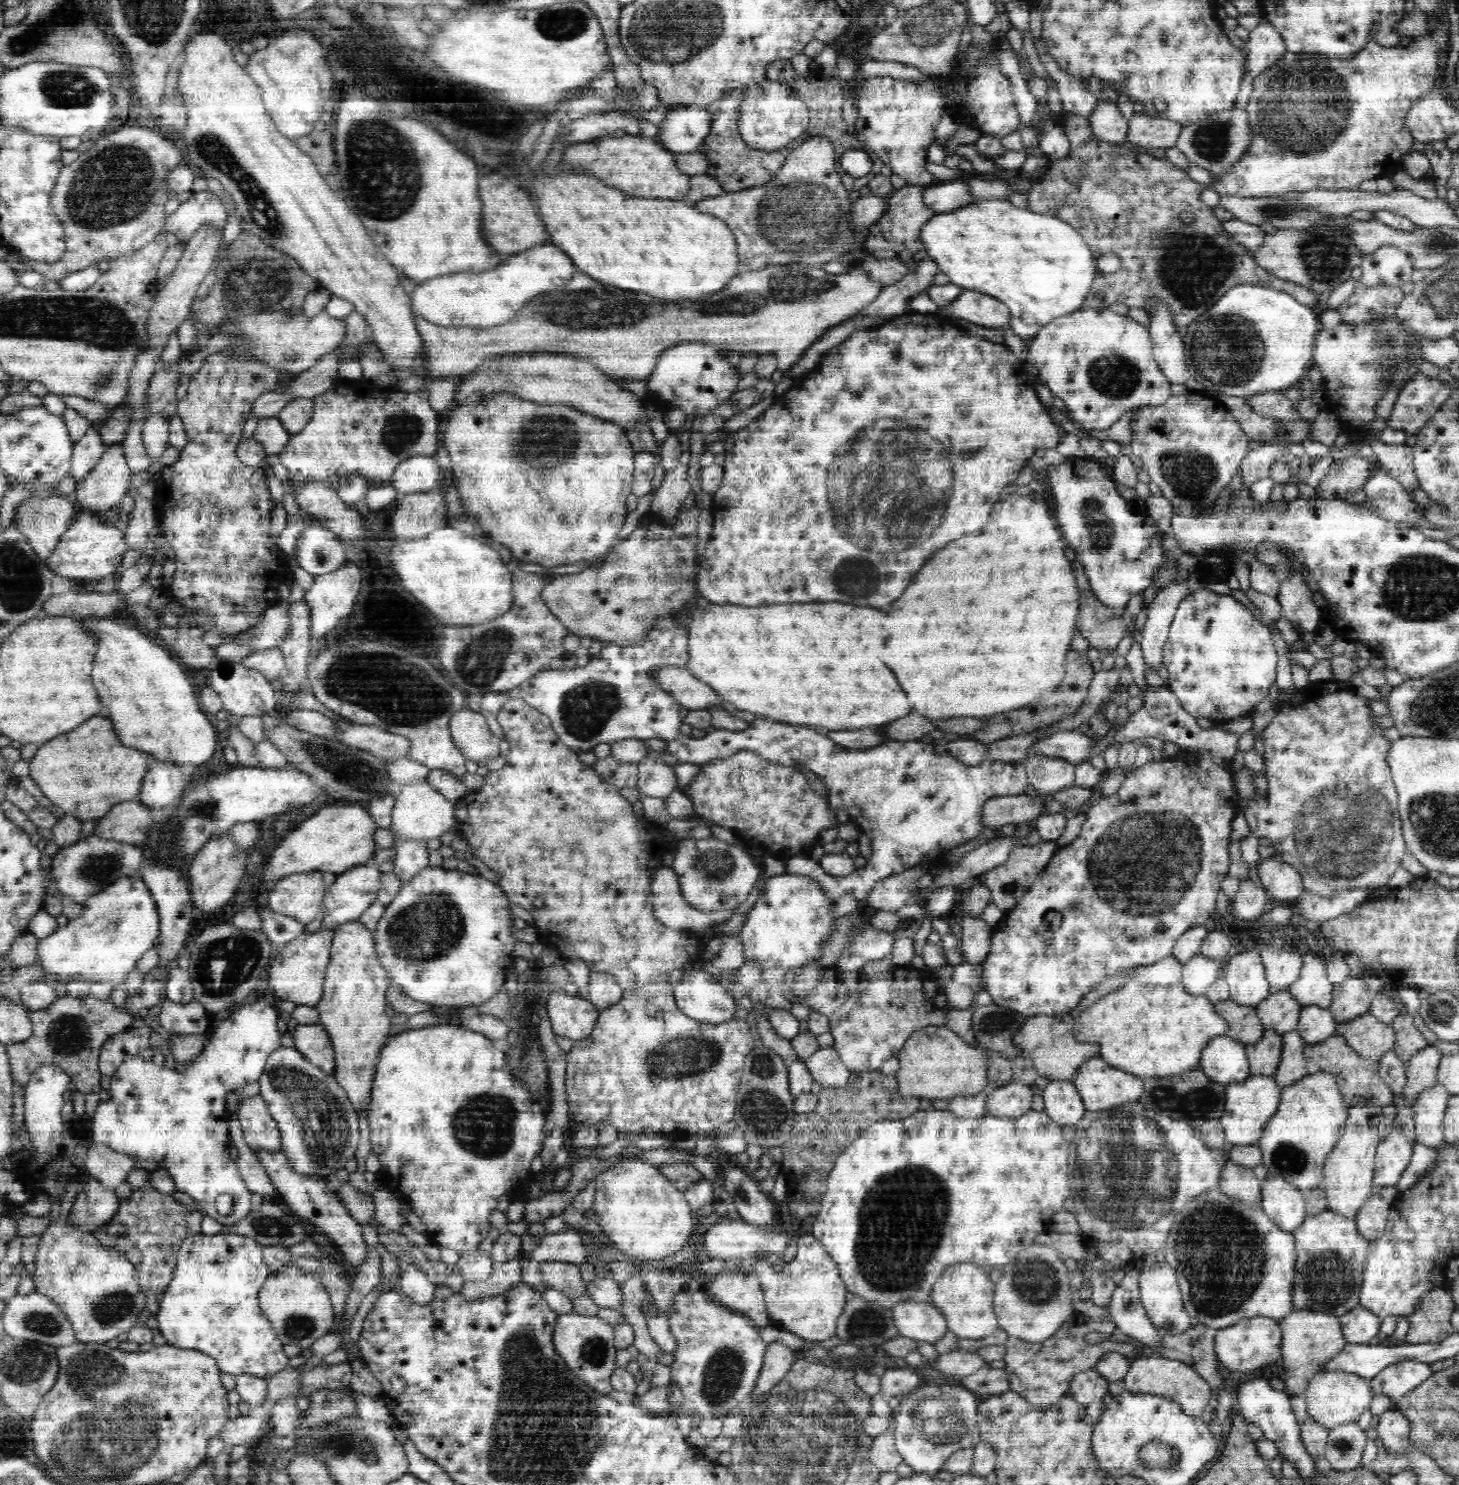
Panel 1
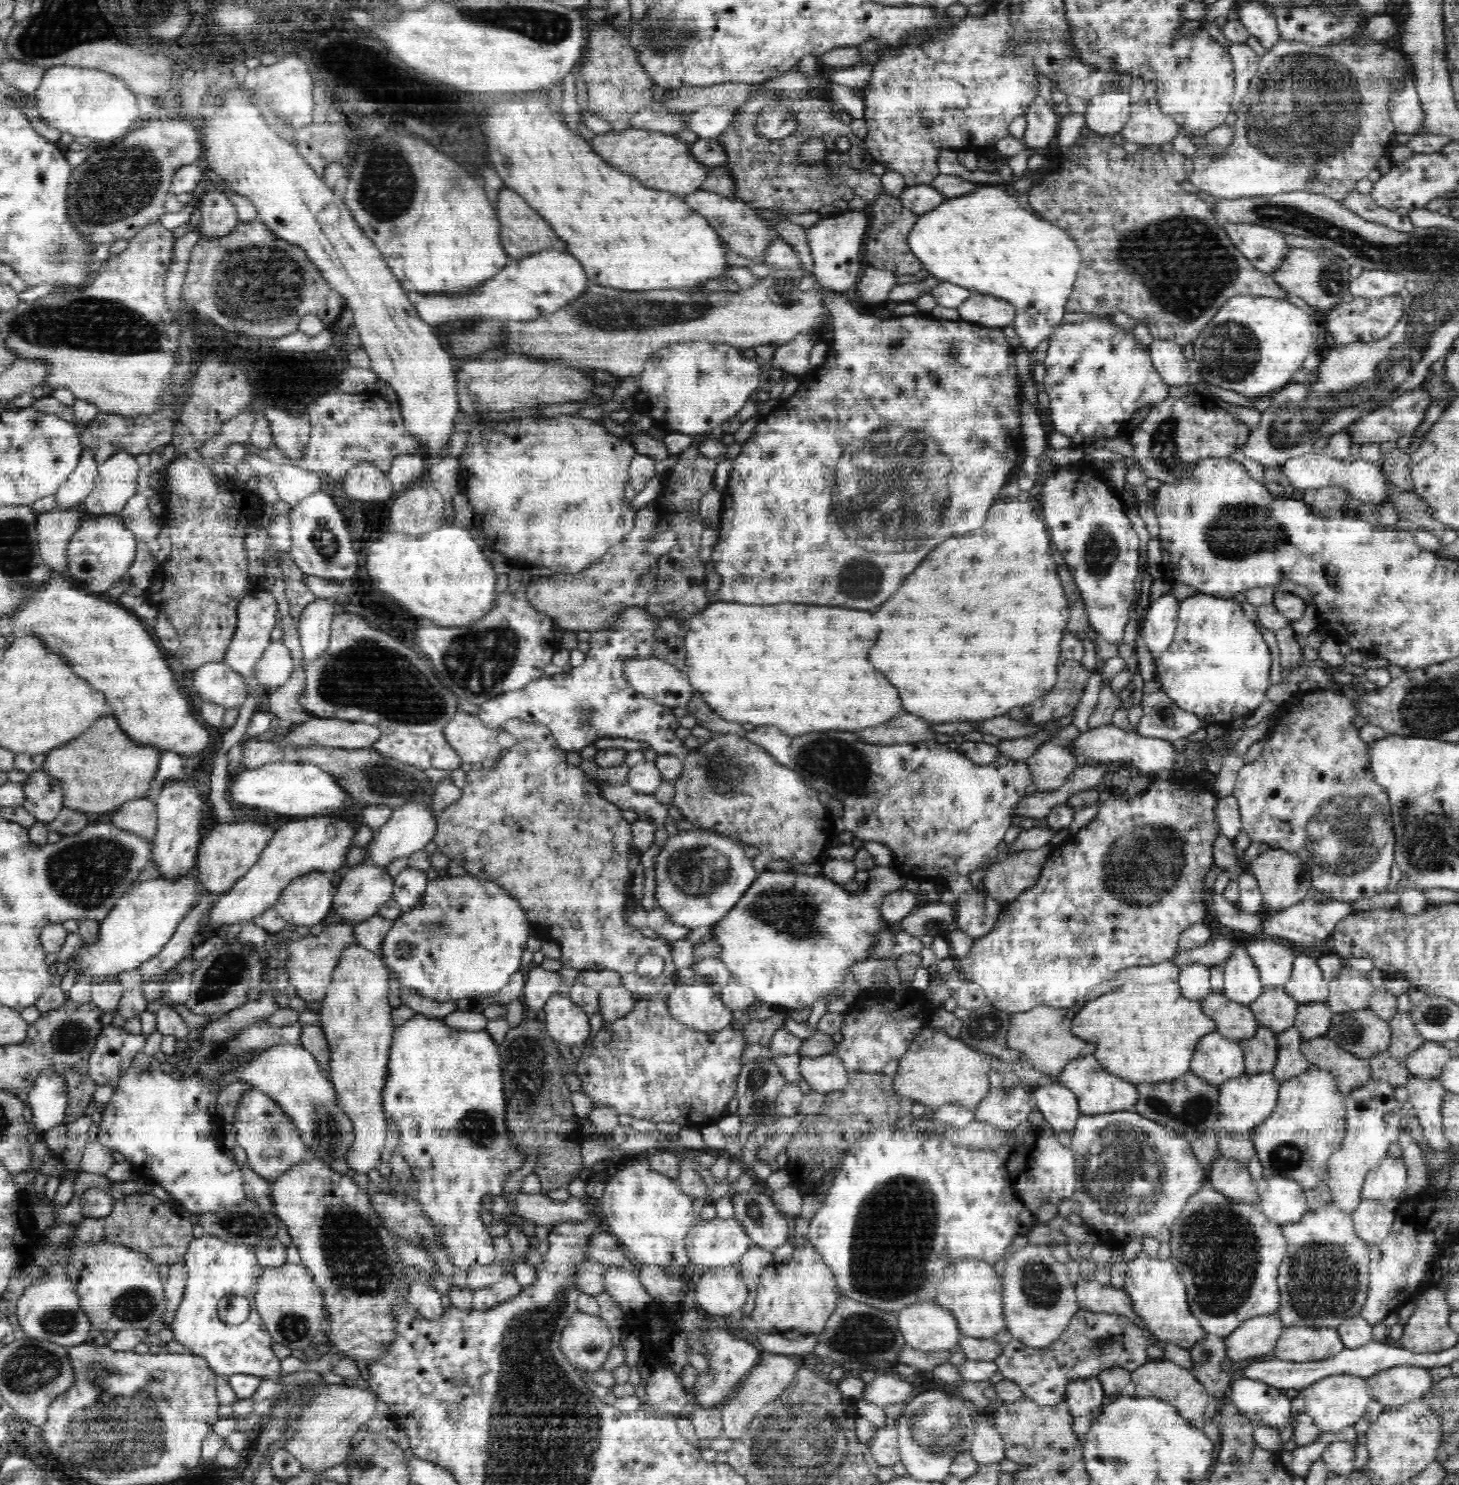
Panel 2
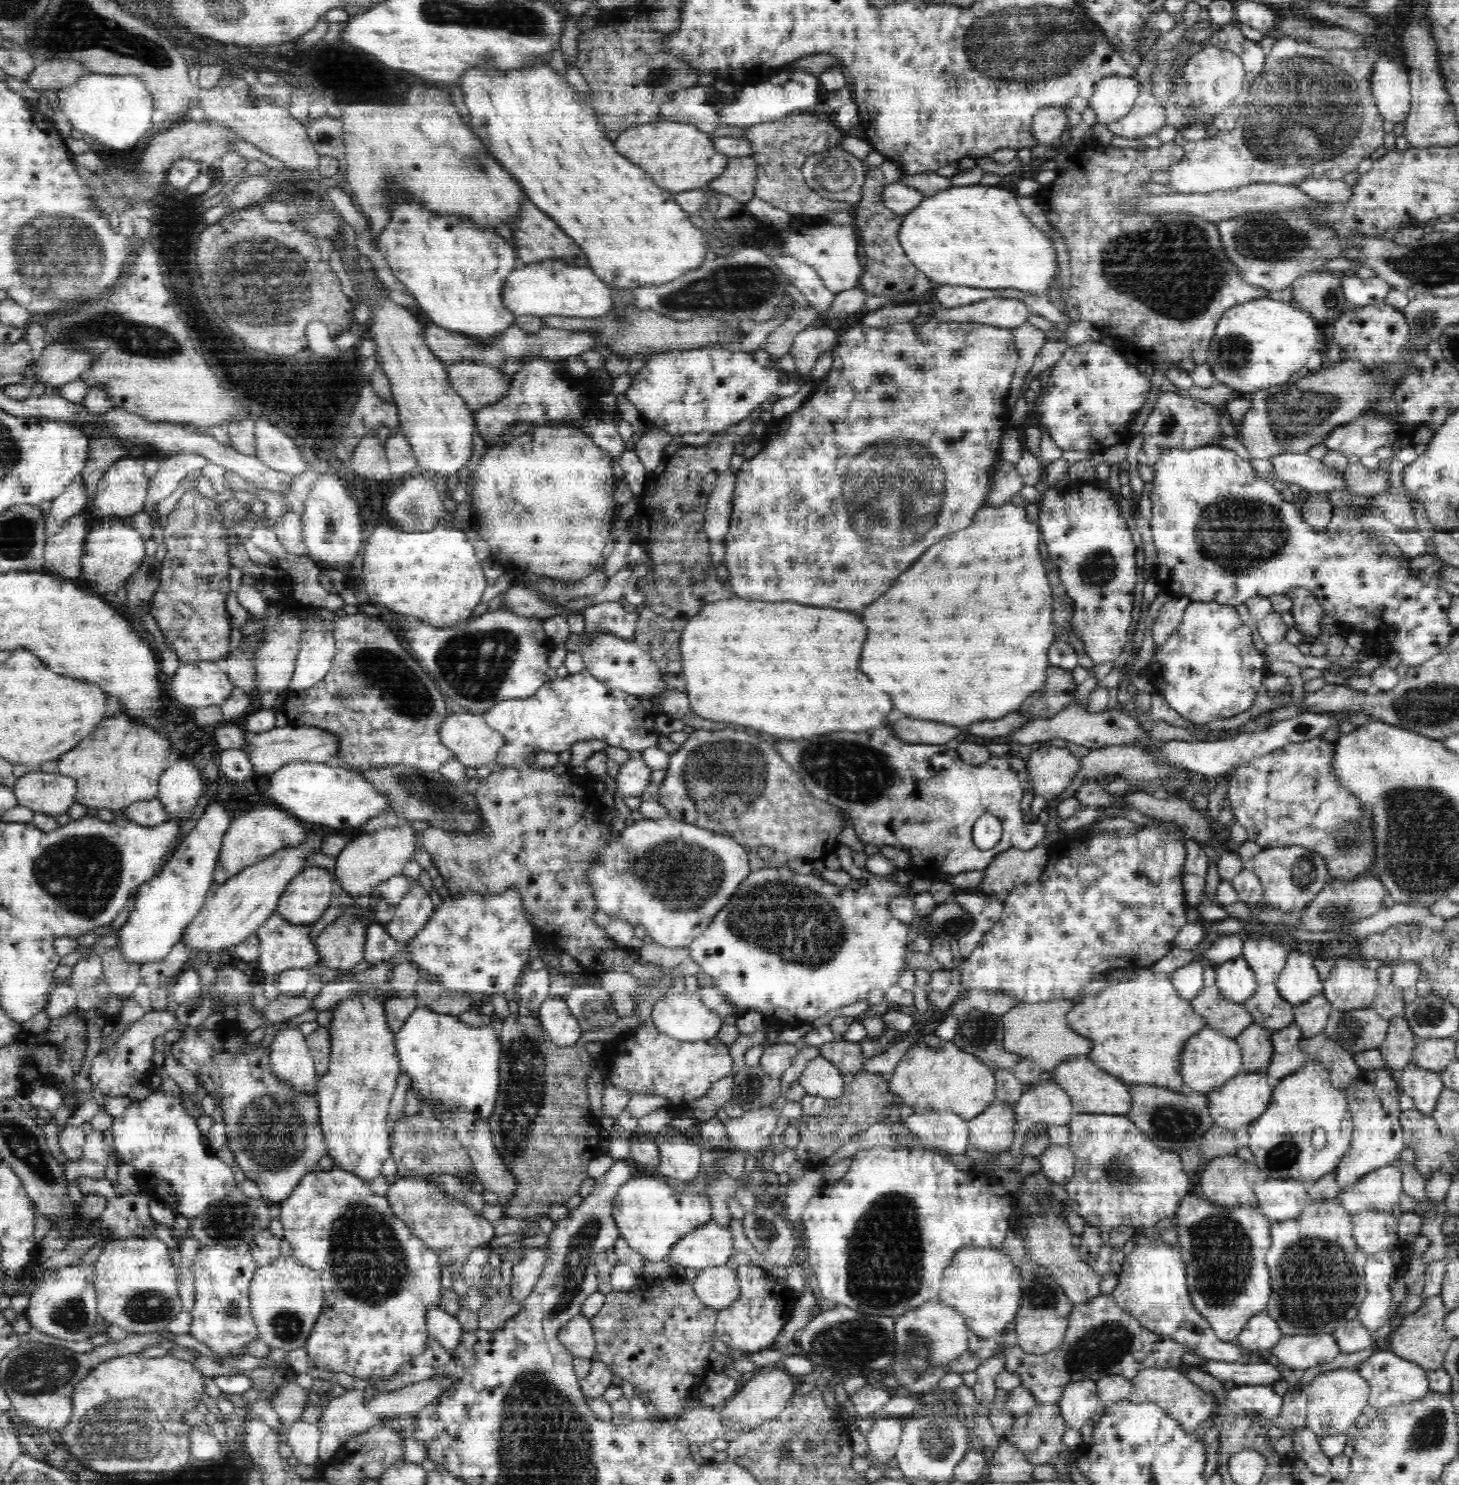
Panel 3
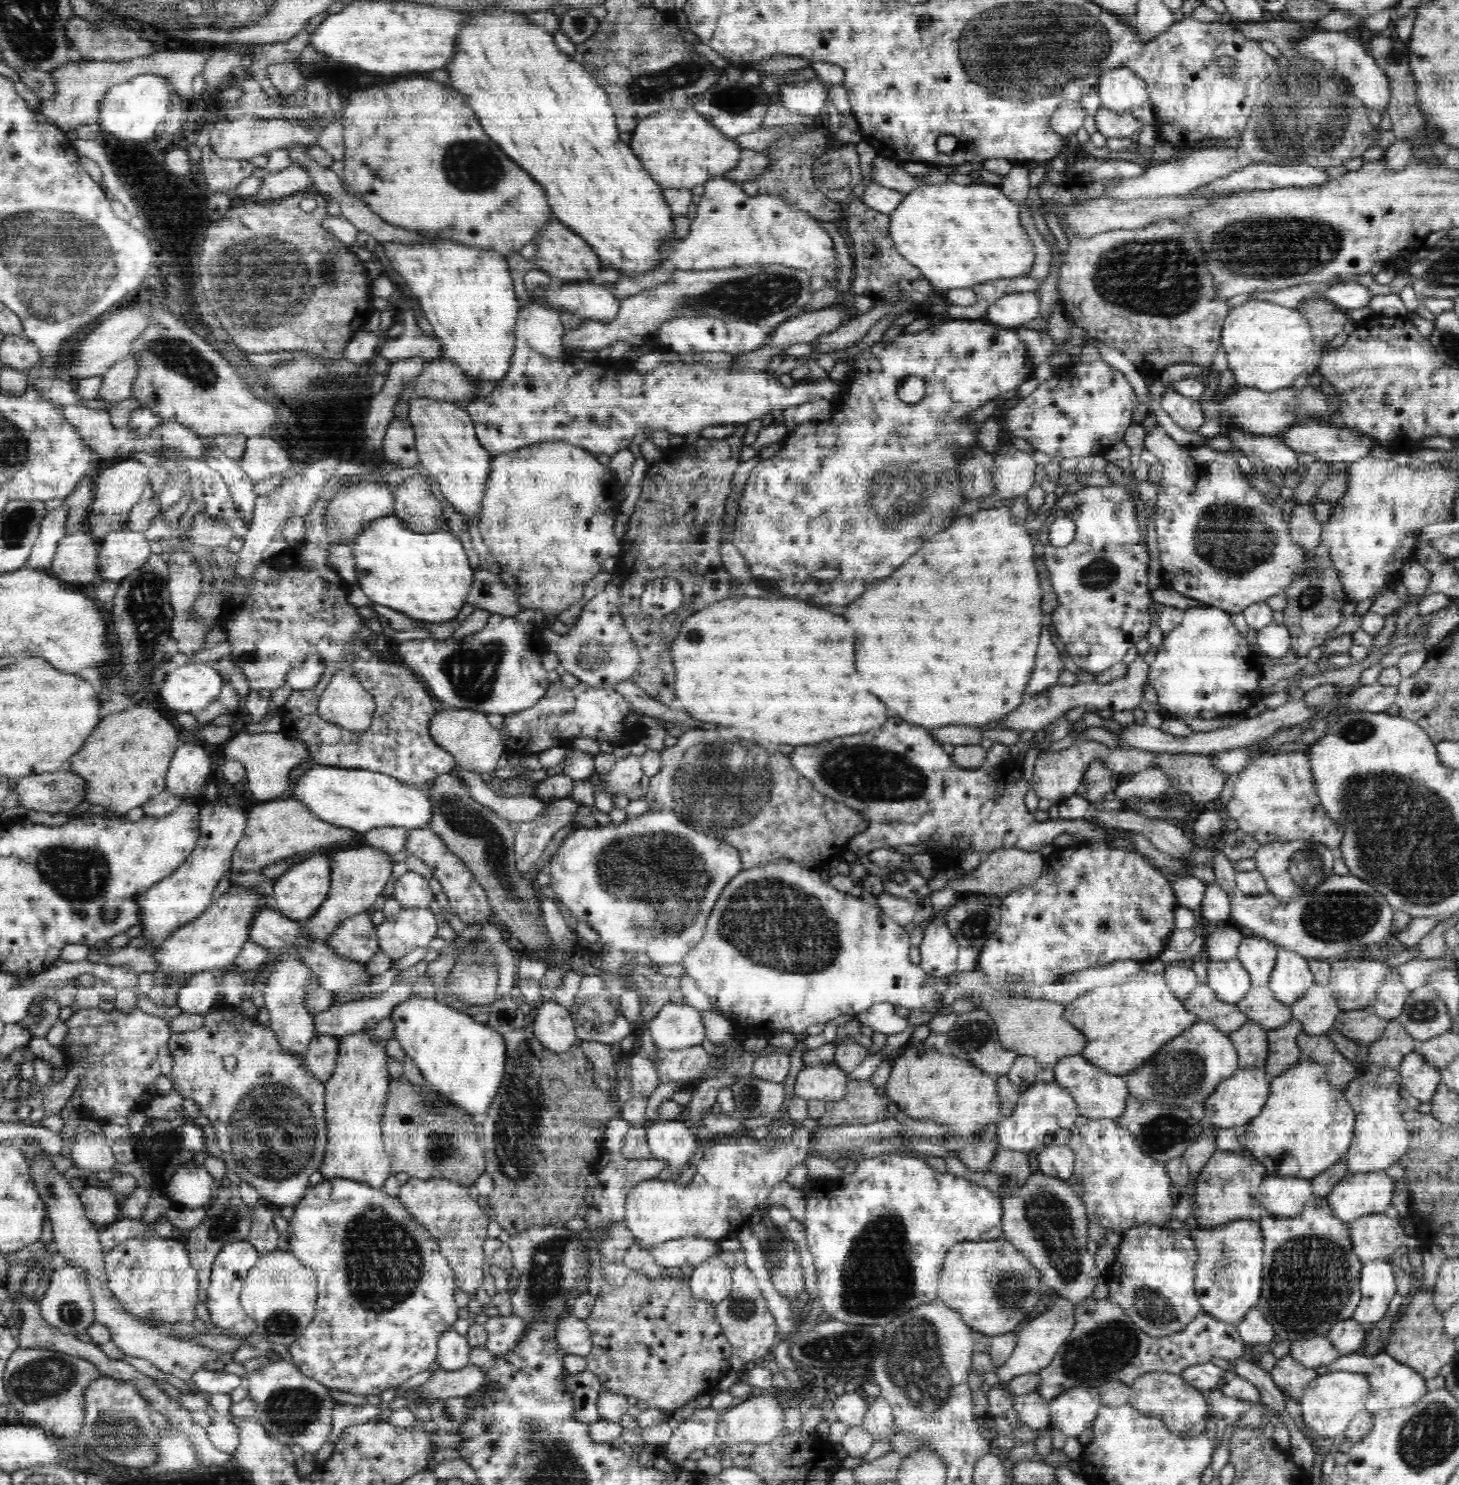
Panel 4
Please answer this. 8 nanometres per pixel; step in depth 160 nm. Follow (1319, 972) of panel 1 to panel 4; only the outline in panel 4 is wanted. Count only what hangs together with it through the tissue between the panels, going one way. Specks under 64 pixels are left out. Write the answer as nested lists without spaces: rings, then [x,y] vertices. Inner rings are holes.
[[[1280,949],[1268,984],[1276,1000],[1291,1006],[1304,998],[1315,984],[1314,974],[1310,971],[1306,958],[1296,952]]]

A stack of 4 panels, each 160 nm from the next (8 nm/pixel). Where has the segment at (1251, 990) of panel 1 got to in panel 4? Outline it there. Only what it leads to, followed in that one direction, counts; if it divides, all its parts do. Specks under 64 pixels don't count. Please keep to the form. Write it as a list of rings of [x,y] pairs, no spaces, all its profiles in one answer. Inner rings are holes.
[[[1233,958],[1228,961],[1208,963],[1207,985],[1214,990],[1214,997],[1226,1003],[1238,1003],[1253,987],[1250,974]]]

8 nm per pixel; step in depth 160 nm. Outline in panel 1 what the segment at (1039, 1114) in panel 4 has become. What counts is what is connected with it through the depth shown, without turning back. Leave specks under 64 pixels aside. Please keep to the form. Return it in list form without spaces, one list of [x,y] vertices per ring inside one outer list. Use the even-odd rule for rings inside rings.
[[[1071,1080],[1048,1081],[1048,1086],[1039,1093],[1044,1097],[1043,1111],[1056,1123],[1062,1127],[1065,1125],[1075,1125],[1087,1111],[1082,1096],[1078,1093],[1077,1086]]]

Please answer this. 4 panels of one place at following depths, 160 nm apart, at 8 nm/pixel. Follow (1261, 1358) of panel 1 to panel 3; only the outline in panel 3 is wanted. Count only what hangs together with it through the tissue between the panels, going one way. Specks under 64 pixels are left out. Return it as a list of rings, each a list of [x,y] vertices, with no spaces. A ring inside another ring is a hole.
[[[1260,1312],[1248,1319],[1234,1342],[1249,1352],[1272,1348],[1281,1338],[1278,1323],[1265,1312]]]

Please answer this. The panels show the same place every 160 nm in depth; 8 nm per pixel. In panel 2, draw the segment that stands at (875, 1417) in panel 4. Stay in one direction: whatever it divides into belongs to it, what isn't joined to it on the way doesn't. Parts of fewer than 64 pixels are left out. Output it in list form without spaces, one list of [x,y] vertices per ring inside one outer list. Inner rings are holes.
[[[886,1424],[879,1428],[868,1446],[878,1466],[893,1467],[901,1462],[897,1425]]]

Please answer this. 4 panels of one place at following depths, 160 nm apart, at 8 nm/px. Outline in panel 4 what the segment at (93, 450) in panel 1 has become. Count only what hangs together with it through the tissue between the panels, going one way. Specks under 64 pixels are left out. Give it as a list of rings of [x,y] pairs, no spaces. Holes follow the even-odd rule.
[[[64,506],[47,512],[38,540],[34,542],[33,554],[28,560],[31,569],[48,569],[51,560],[54,559],[59,541],[67,534],[65,532],[66,520],[68,520],[68,509]]]

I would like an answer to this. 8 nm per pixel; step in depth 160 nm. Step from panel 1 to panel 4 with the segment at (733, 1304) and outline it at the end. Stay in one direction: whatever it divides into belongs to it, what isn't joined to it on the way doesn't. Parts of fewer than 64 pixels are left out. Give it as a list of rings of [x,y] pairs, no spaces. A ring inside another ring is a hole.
[[[712,1256],[694,1266],[689,1285],[695,1297],[717,1304],[733,1290],[731,1269],[717,1256]]]

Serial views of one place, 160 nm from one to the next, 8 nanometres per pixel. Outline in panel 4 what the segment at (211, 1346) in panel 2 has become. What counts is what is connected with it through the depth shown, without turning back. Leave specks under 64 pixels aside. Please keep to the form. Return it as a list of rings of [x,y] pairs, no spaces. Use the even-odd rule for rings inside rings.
[[[240,1240],[234,1244],[224,1246],[214,1258],[211,1265],[211,1274],[207,1282],[207,1312],[210,1314],[208,1323],[225,1330],[225,1332],[237,1332],[237,1334],[248,1336],[256,1332],[256,1321],[246,1314],[241,1305],[241,1290],[249,1270],[260,1258],[258,1250],[246,1240]]]

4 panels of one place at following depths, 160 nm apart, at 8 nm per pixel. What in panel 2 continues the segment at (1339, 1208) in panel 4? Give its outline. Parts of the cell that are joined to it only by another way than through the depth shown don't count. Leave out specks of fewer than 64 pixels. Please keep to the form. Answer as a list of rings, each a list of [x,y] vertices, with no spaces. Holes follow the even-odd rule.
[[[1383,1157],[1382,1162],[1369,1172],[1361,1190],[1362,1200],[1377,1200],[1393,1206],[1407,1187],[1407,1168],[1402,1157]]]

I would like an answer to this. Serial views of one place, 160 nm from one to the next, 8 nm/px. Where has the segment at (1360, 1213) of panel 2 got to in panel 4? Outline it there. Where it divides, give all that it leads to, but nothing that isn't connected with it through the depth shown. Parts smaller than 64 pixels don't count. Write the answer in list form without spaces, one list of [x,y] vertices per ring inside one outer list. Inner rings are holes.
[[[1392,1212],[1361,1216],[1350,1223],[1350,1239],[1362,1263],[1385,1261],[1409,1236]]]

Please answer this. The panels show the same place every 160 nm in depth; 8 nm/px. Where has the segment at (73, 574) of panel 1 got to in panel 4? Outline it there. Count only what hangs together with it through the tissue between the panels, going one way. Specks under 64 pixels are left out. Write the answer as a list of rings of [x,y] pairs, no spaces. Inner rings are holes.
[[[112,529],[98,543],[98,576],[117,584],[131,572],[138,570],[152,555],[149,542],[141,532],[133,529]]]

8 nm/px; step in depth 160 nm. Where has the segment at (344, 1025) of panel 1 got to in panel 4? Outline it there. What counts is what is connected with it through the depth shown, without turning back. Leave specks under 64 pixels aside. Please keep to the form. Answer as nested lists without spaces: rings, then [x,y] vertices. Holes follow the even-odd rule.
[[[372,1031],[341,1037],[334,1072],[324,1084],[327,1147],[319,1164],[324,1180],[349,1177],[382,1189],[391,1164],[383,1145],[381,1120],[389,1102],[389,1080],[386,1049]]]

